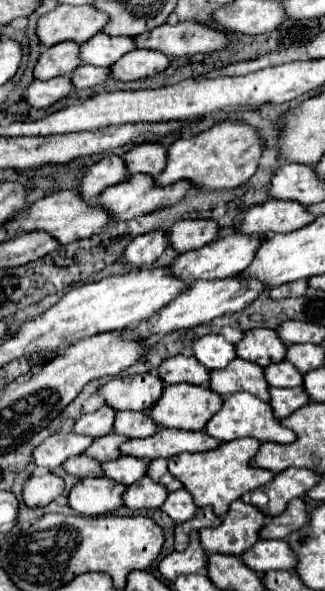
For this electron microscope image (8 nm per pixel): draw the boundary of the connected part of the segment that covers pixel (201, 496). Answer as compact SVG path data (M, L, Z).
M237 439L237 441L223 443L221 447L213 451L205 451L201 455L181 453L169 459L169 471L193 495L197 507L211 507L217 517L225 517L229 505L235 499L239 499L243 493L259 489L261 485L267 485L275 477L275 473L271 473L269 469L251 465L251 459L257 455L259 445L261 443L257 443L257 439Z

